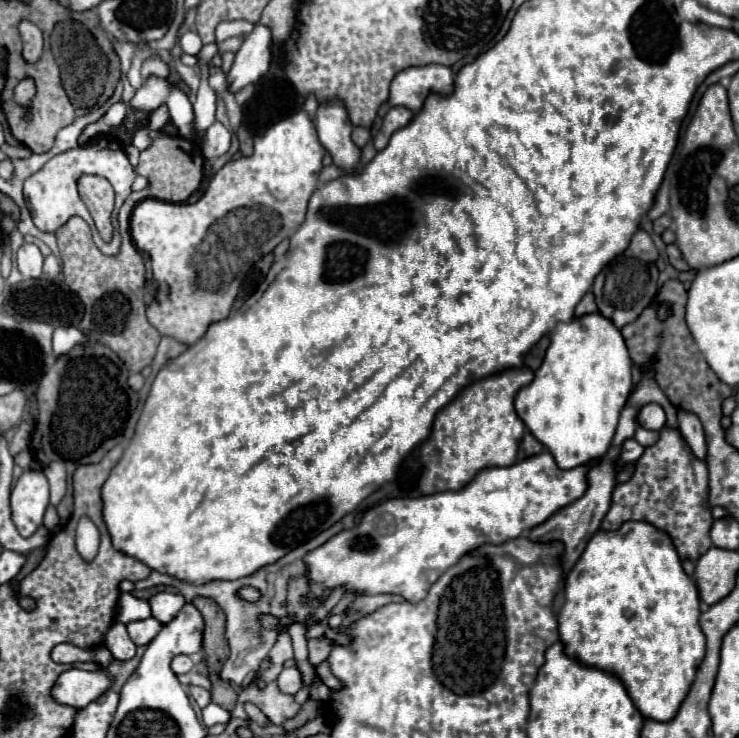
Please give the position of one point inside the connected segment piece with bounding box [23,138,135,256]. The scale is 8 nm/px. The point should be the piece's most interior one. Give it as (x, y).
(51, 203)

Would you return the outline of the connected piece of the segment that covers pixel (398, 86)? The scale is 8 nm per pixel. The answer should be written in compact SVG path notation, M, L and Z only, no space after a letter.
M429 64L421 68L407 68L391 82L391 106L405 106L413 112L423 108L423 100L431 92L447 94L453 88L455 74L449 66Z

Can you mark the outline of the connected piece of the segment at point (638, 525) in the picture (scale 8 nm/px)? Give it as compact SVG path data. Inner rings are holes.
M625 522L617 530L599 530L587 542L579 562L567 574L565 602L557 614L565 652L581 664L621 678L643 718L667 722L679 710L705 656L705 636L699 628L699 592L685 574L675 544L667 532L647 522Z

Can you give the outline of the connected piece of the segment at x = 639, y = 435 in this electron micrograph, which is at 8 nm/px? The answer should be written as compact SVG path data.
M637 428L637 432L635 432L635 440L641 444L641 446L651 446L651 444L655 444L657 440L659 440L659 432L651 432L651 430L647 430L647 428Z

